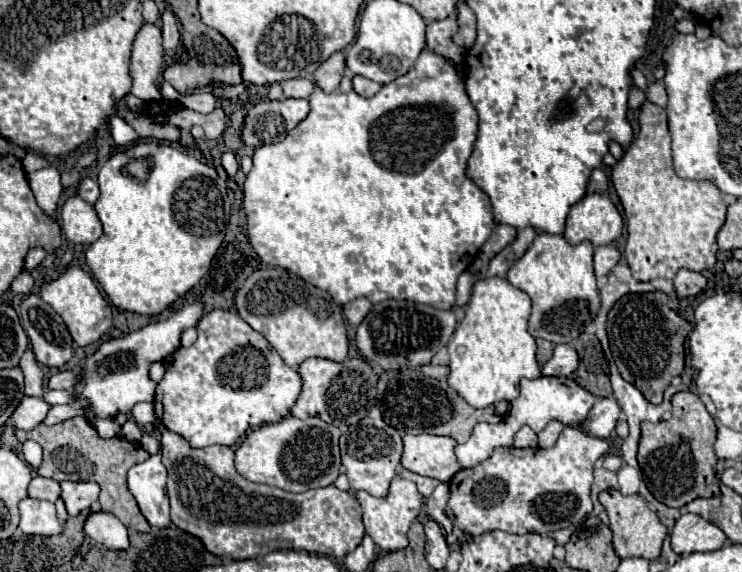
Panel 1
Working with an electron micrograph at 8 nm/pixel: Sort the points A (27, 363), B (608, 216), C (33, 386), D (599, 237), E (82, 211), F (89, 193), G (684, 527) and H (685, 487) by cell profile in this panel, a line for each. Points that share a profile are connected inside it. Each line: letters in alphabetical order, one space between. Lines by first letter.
A C
B D
E
F
G
H

